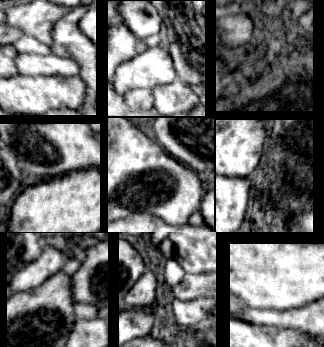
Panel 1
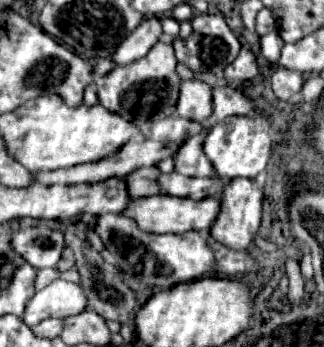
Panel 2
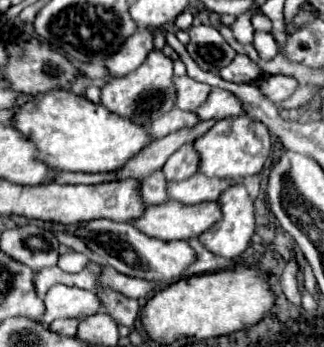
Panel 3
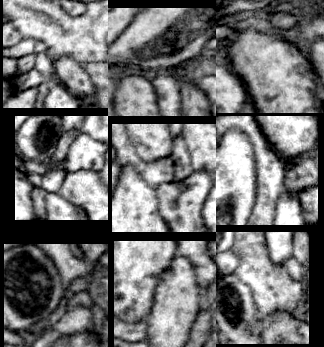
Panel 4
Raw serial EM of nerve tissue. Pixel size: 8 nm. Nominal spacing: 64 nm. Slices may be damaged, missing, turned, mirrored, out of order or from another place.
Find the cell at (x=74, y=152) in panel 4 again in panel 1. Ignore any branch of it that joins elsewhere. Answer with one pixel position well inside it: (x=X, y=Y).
(x=90, y=337)

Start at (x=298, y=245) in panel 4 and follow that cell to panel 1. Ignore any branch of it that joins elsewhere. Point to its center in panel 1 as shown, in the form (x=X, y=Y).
(x=140, y=100)

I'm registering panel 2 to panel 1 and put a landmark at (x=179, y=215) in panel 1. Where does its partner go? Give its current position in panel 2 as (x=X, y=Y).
(x=76, y=99)

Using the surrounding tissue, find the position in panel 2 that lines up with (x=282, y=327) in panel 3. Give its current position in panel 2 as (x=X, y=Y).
(x=274, y=331)

